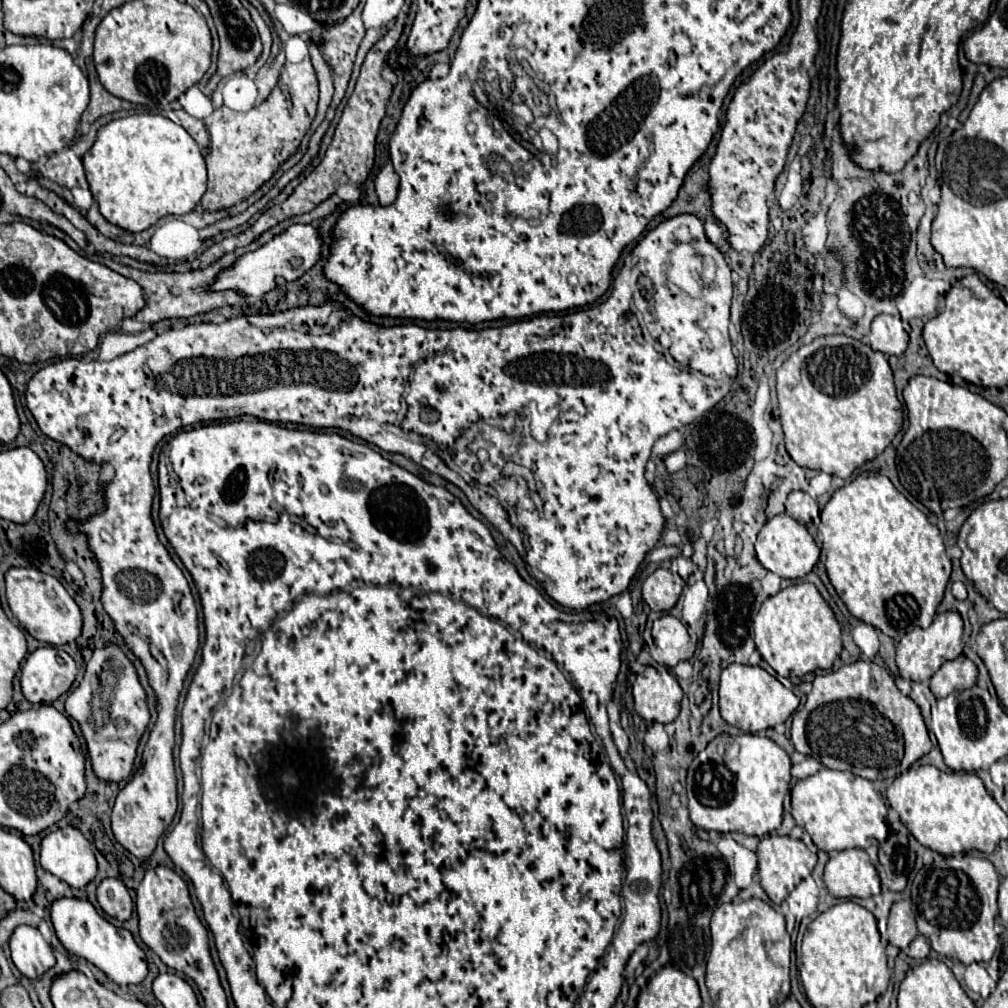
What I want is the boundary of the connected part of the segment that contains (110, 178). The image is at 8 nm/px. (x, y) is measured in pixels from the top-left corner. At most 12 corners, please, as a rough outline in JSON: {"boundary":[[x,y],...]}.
{"boundary":[[180,124],[102,126],[82,162],[102,216],[142,232],[192,212],[206,164]]}

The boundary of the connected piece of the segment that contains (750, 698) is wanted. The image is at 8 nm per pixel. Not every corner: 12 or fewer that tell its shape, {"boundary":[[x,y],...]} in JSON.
{"boundary":[[760,666],[720,676],[720,714],[744,730],[784,722],[800,698]]}

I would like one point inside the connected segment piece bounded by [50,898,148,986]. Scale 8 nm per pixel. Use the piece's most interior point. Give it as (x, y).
(83, 932)

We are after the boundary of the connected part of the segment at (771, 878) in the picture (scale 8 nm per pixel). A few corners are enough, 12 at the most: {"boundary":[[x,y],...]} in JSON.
{"boundary":[[790,836],[758,844],[760,884],[780,904],[816,866]]}

